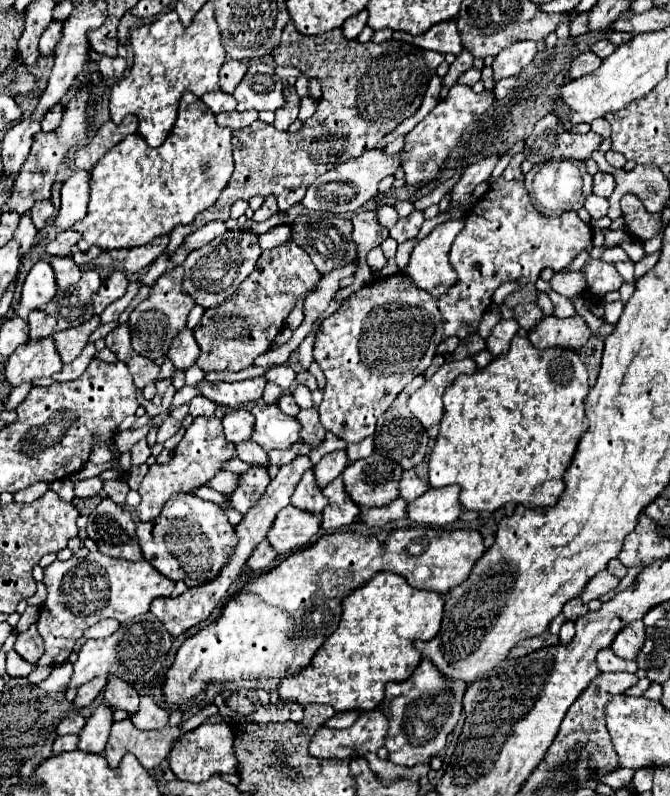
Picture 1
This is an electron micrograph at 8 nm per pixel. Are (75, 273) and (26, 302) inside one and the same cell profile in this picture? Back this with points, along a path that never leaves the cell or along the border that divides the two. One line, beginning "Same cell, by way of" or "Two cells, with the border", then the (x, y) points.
Two cells, with the border (46, 258), (47, 262), (51, 263), (51, 266), (55, 271), (55, 280), (57, 283), (58, 291)

